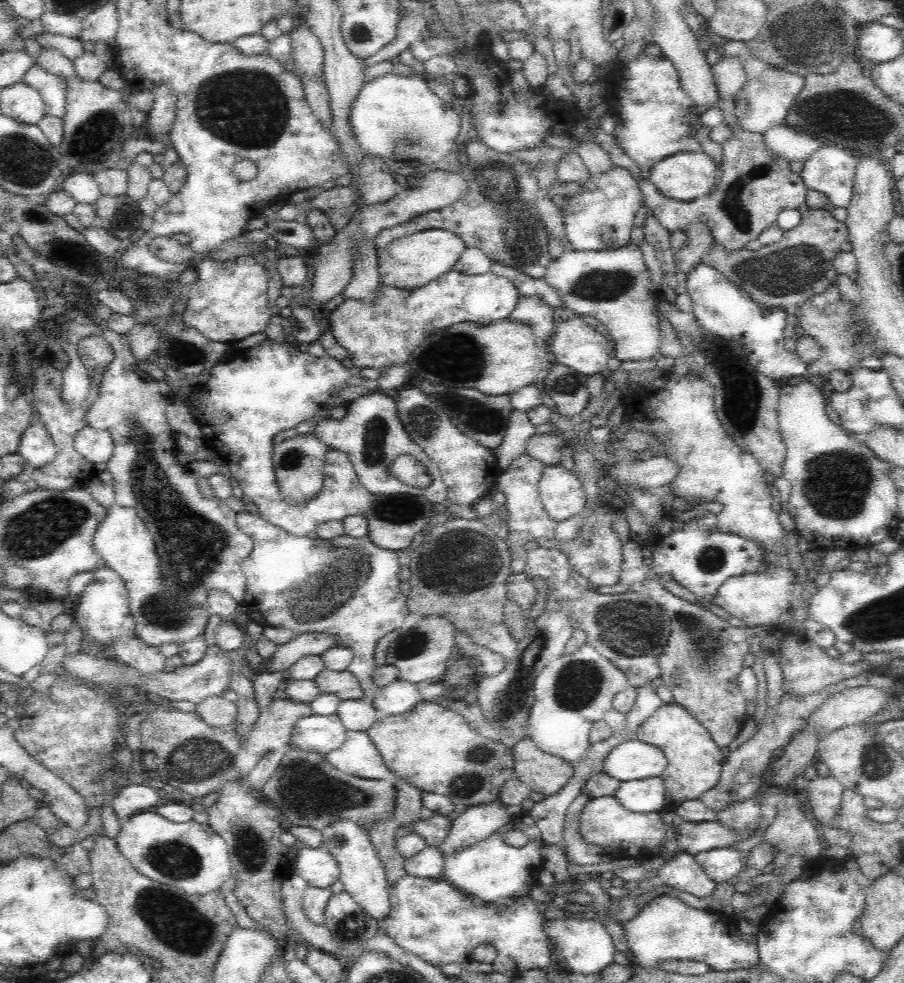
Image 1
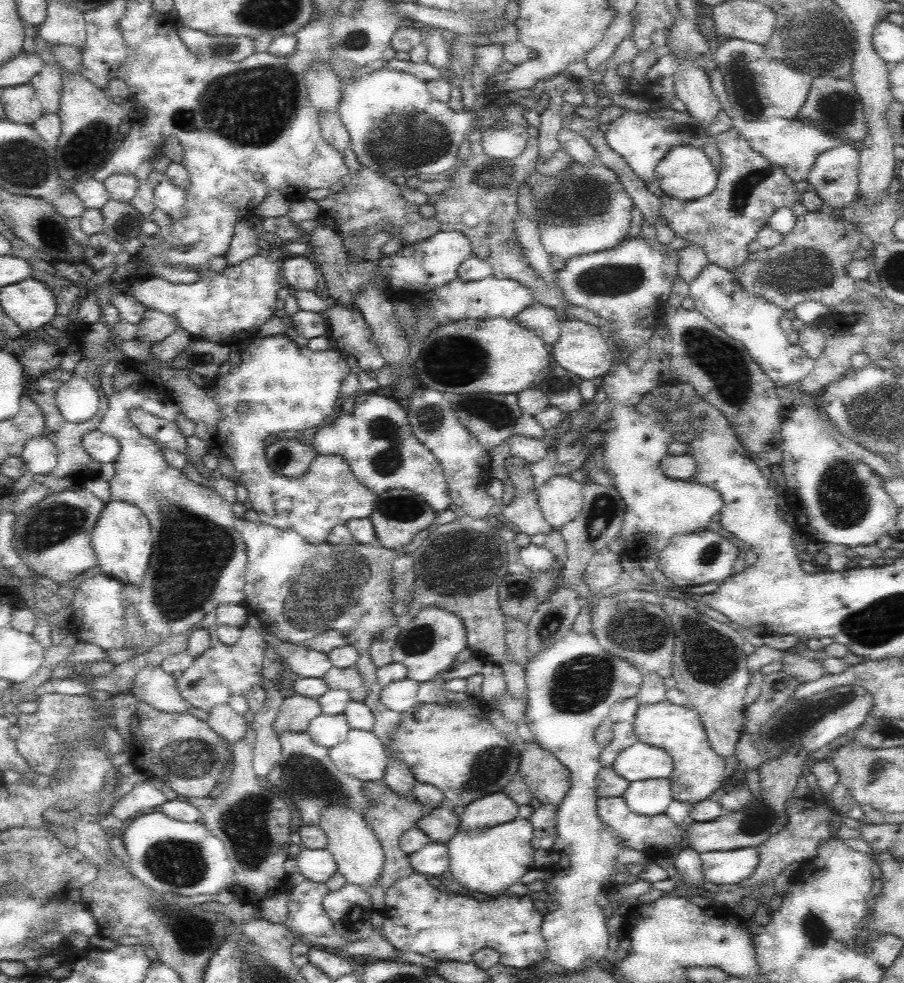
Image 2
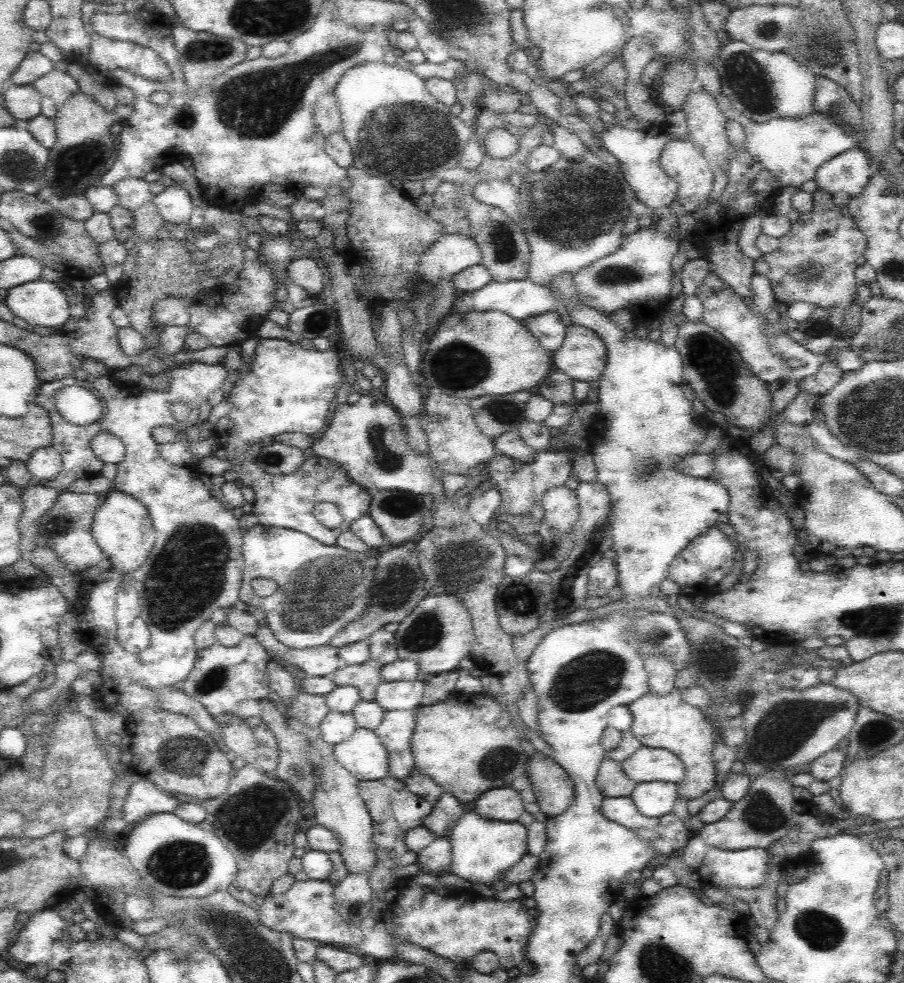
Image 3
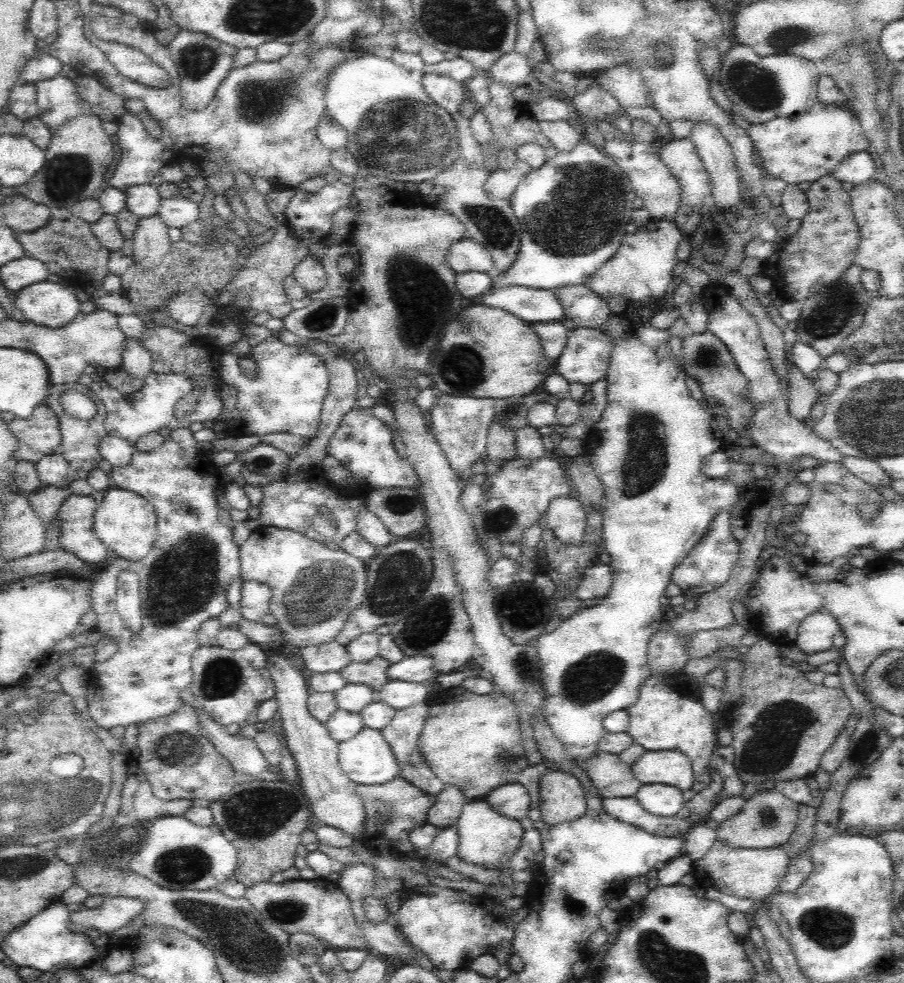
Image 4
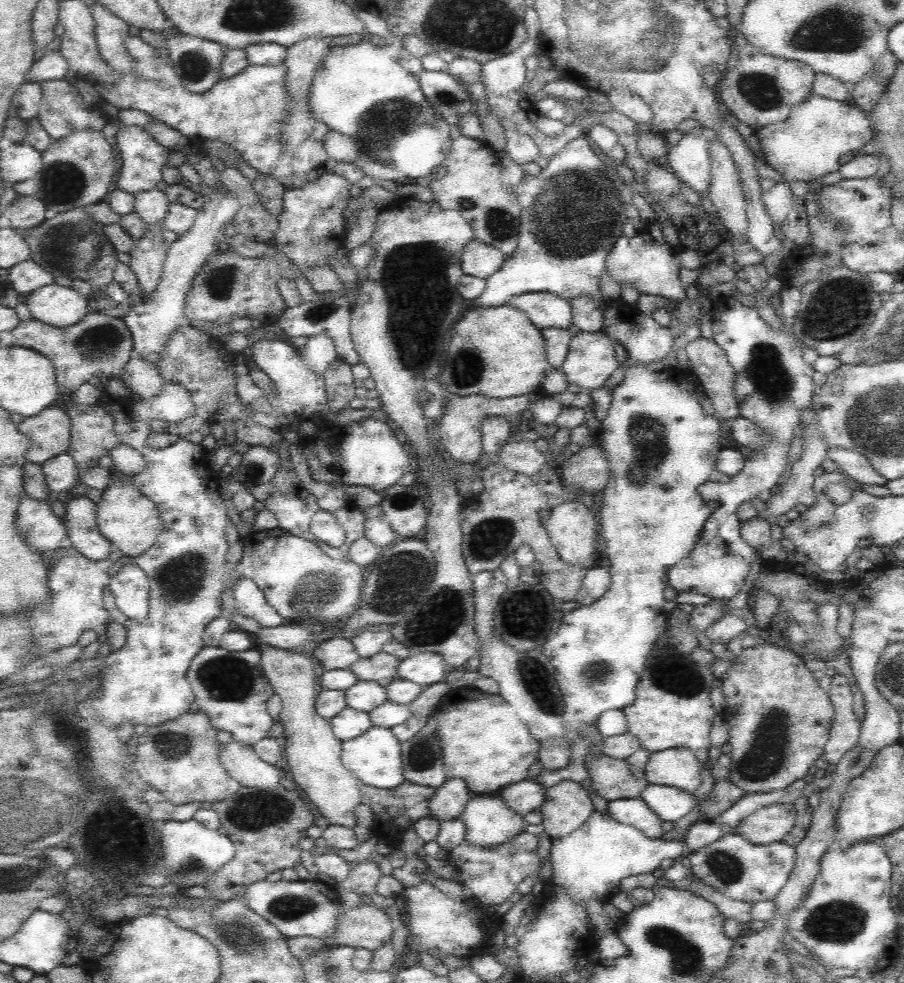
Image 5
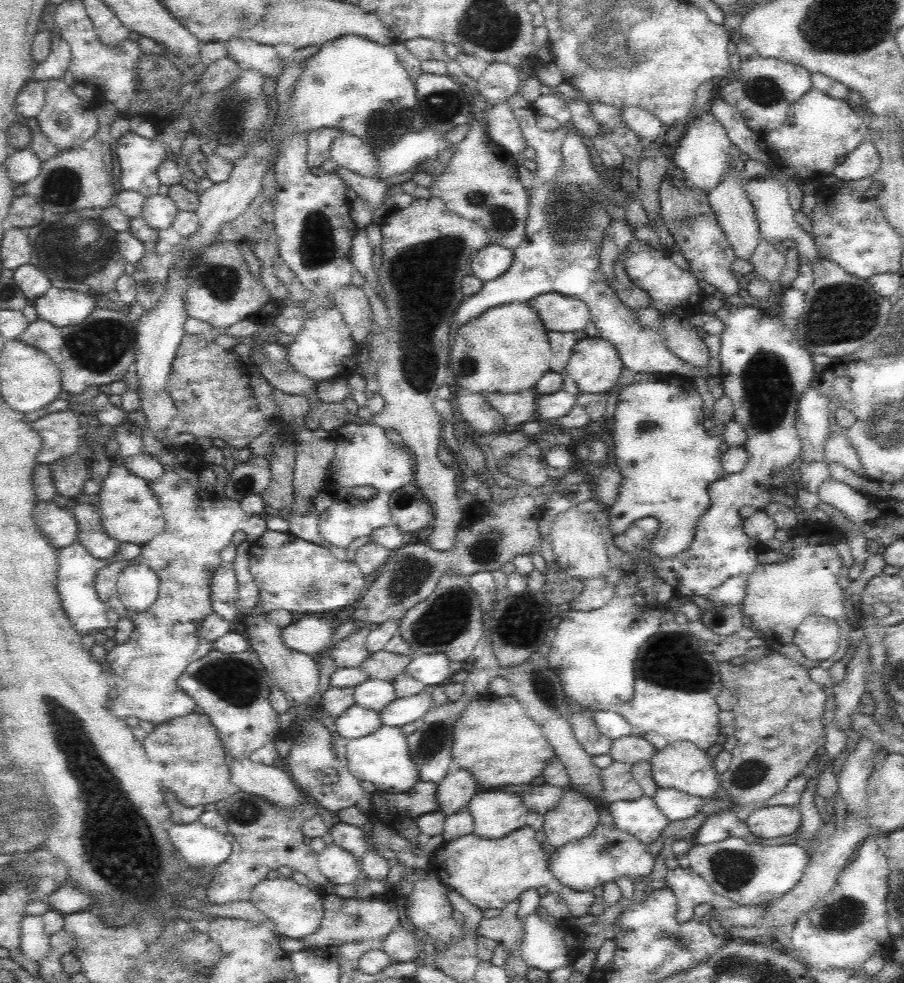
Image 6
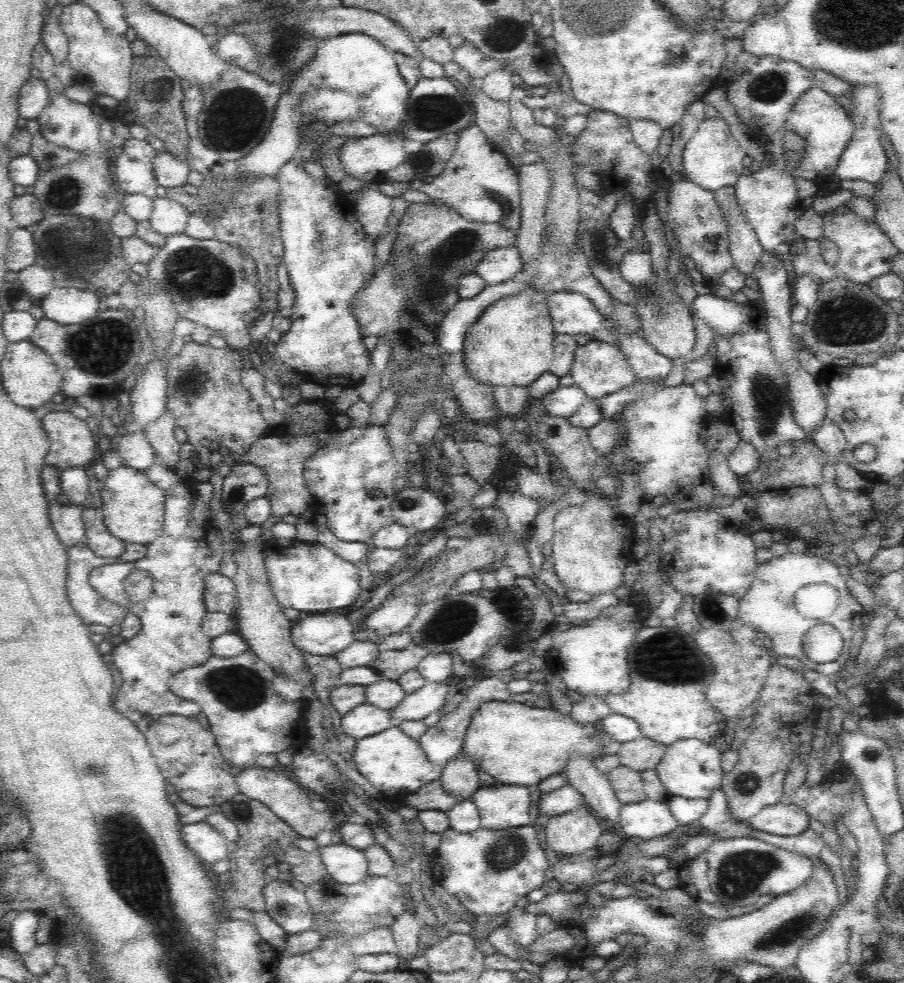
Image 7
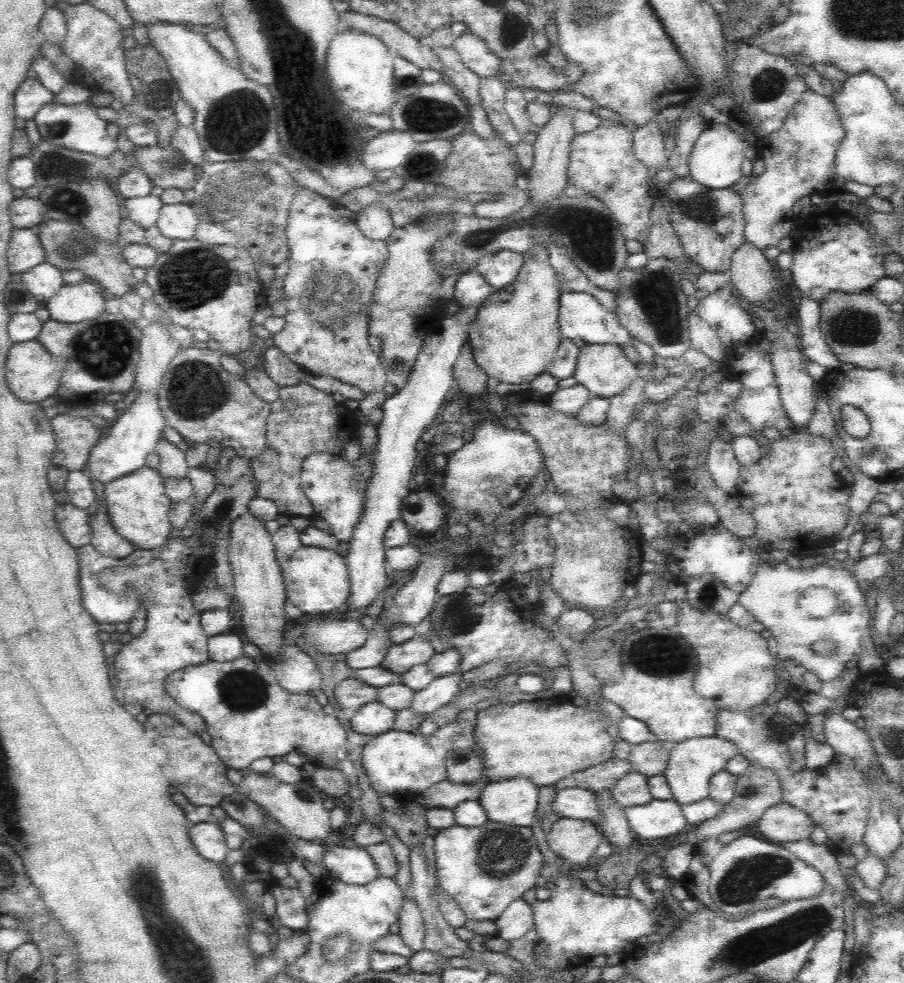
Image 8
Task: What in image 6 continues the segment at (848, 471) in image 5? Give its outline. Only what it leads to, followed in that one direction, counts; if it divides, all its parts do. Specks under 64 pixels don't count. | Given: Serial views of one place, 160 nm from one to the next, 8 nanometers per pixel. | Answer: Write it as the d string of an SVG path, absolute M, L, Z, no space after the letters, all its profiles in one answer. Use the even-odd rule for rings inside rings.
M831 432L830 436L826 439L824 448L825 461L828 463L838 463L852 470L858 476L866 478L860 457L855 448L846 439L846 435Z

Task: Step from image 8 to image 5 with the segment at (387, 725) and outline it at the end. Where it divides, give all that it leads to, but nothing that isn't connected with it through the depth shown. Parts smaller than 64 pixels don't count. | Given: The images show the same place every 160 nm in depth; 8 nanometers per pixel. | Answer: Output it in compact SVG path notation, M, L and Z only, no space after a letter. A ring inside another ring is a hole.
M343 708L334 718L329 720L331 729L340 741L347 741L364 734L372 724L370 713L354 710L354 708Z

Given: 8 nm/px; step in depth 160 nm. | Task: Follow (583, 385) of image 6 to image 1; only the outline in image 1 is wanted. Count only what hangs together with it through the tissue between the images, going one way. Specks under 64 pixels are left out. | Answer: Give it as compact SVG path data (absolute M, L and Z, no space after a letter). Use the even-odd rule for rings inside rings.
M582 318L556 323L551 358L554 362L586 375L600 373L610 357L610 344L604 334L588 326Z

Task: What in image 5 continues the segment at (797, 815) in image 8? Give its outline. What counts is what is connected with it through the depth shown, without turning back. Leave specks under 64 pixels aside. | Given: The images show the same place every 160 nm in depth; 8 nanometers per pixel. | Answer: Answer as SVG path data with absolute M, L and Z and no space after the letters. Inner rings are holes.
M774 802L760 806L754 814L746 816L734 827L734 832L752 844L780 842L791 831L796 816L794 803Z

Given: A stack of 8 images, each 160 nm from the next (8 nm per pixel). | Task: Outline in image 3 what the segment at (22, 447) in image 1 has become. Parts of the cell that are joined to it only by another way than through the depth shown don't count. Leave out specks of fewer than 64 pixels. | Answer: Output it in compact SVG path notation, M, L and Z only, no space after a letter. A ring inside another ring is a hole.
M48 444L36 448L26 464L32 475L31 481L40 485L42 482L53 480L60 473L63 461L60 452Z

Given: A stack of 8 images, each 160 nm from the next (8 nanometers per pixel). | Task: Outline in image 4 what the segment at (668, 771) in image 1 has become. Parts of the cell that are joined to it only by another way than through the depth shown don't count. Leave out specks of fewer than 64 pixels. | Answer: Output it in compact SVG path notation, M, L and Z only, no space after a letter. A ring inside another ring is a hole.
M684 670L669 675L650 675L639 688L637 701L627 708L629 725L627 733L646 751L661 749L678 751L688 756L692 763L696 792L711 781L709 762L718 745L715 714L702 705L700 686L702 681Z

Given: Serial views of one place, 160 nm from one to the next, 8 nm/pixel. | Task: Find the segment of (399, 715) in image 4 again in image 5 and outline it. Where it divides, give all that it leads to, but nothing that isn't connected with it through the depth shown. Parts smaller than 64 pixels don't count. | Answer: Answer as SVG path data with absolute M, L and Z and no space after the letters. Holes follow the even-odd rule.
M447 680L425 685L422 694L408 705L410 707L408 720L390 728L394 736L398 737L398 741L410 740L423 726L426 726L428 719L432 717L441 700L451 689Z

